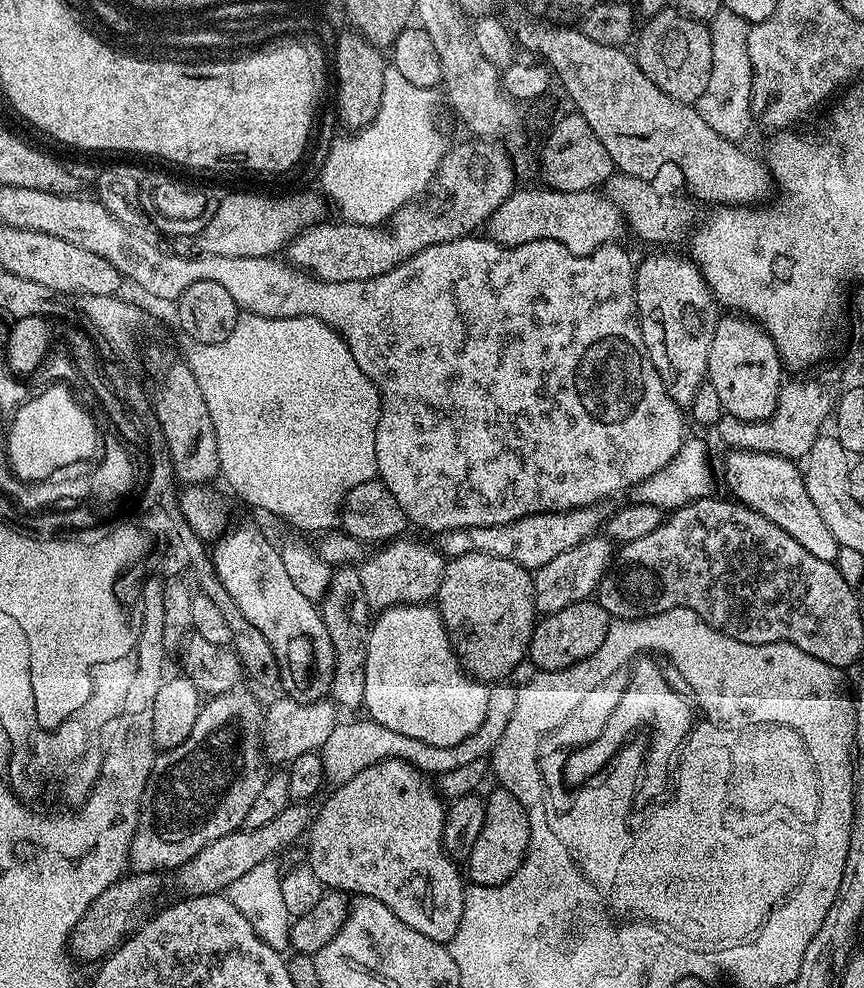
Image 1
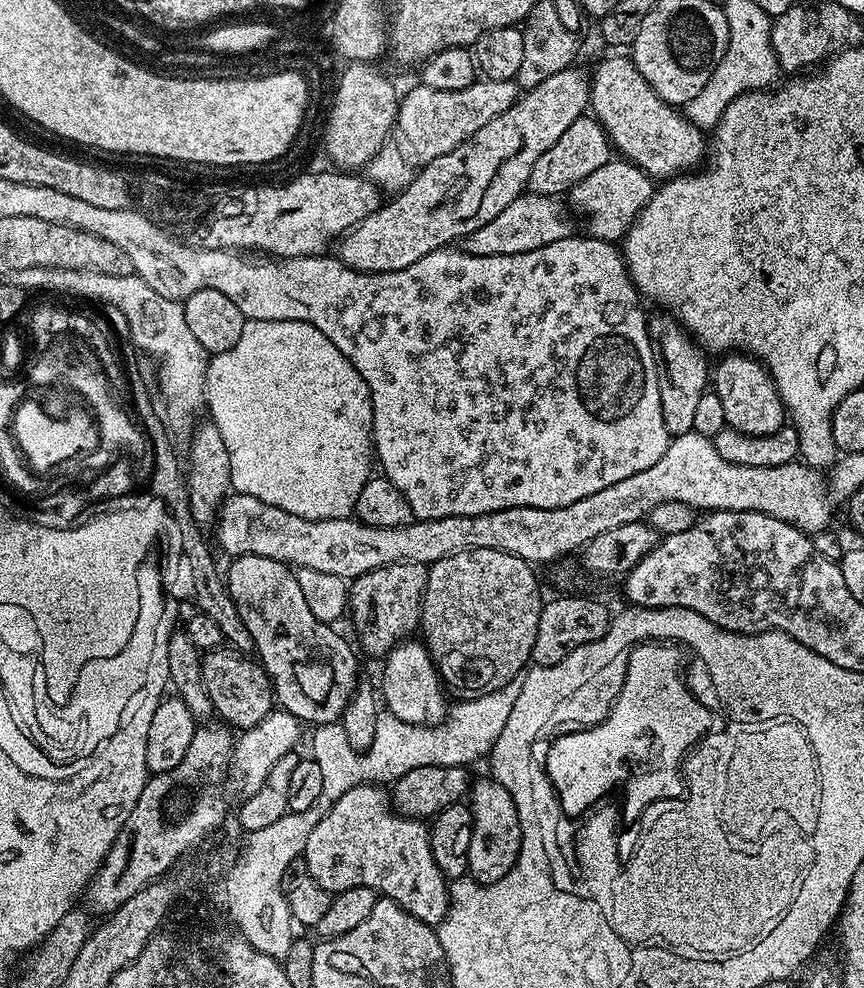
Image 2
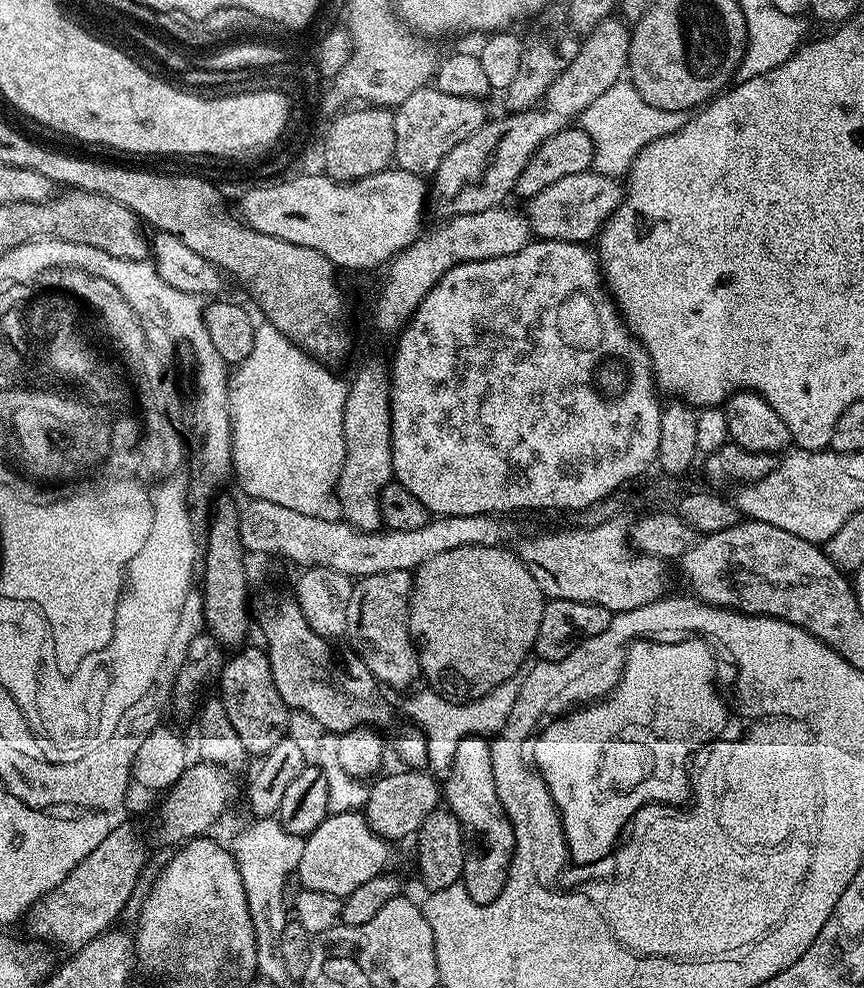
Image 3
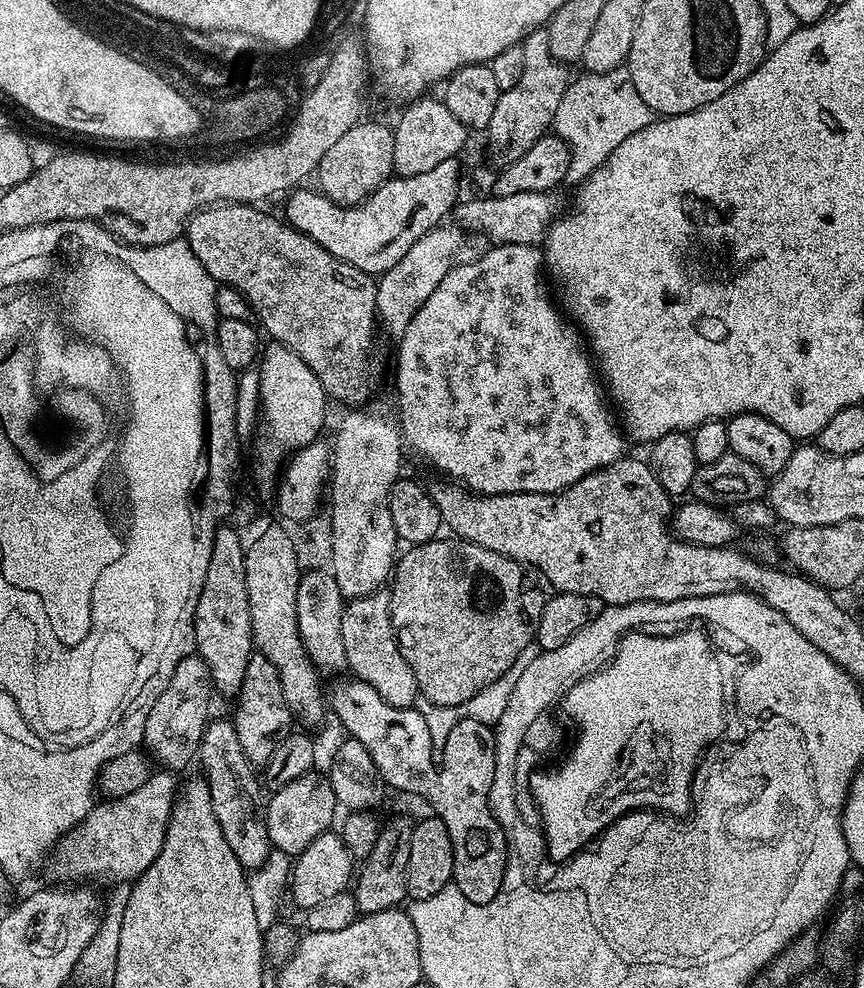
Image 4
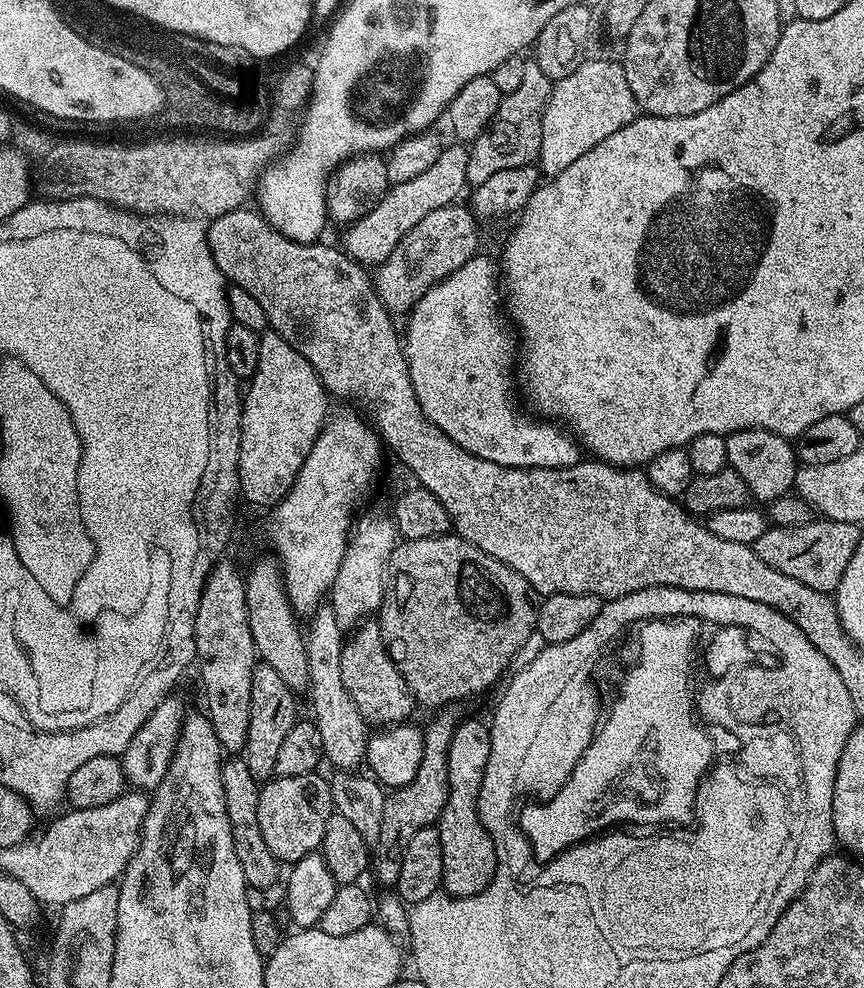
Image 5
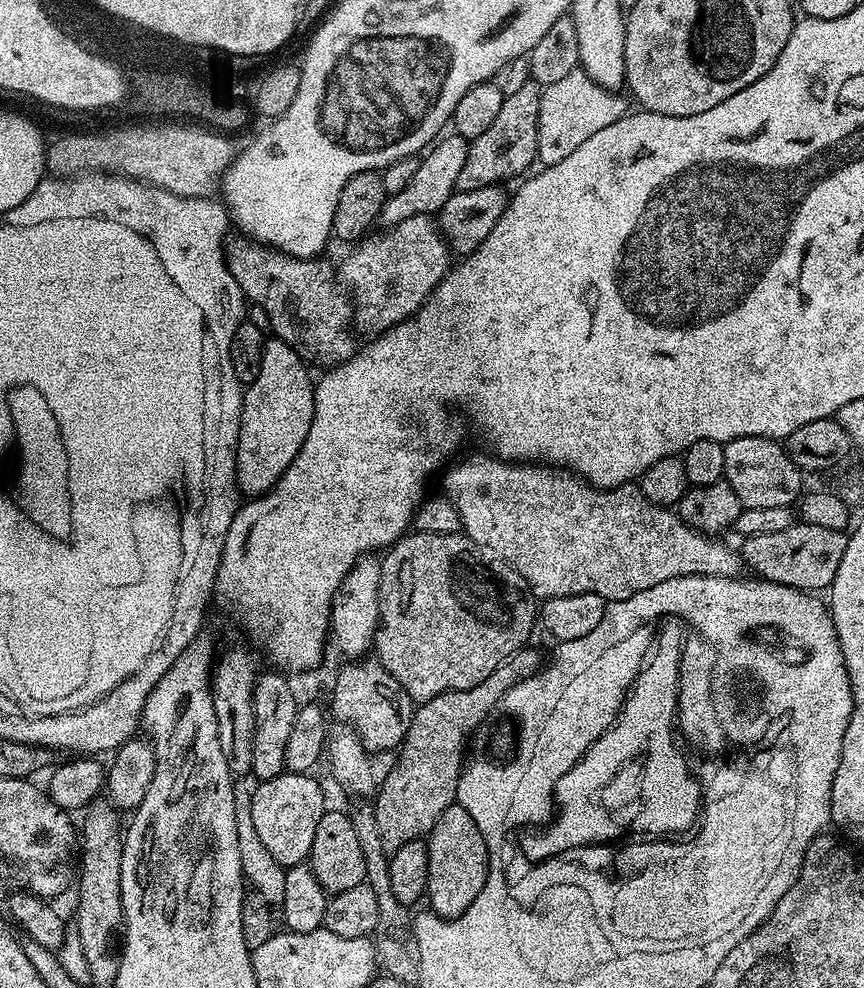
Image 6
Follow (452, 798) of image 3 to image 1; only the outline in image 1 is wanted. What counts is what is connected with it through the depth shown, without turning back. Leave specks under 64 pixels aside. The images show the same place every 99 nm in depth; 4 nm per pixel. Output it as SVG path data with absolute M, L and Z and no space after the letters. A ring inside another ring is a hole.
M499 786L493 789L486 796L486 822L482 822L482 834L478 834L478 842L474 842L474 850L466 862L466 876L471 883L473 880L484 888L503 889L508 879L518 870L518 866L522 866L530 842L530 822L526 818L522 802L518 802L514 794Z

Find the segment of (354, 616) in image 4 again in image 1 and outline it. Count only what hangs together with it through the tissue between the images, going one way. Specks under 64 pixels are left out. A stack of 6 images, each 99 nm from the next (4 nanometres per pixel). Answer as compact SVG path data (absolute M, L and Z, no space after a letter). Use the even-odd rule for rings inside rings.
M397 538L377 547L373 551L377 552L359 565L362 590L366 590L369 609L383 610L396 604L423 604L435 601L436 591L442 582L446 557L439 547L432 545L431 548L420 540L408 539Z

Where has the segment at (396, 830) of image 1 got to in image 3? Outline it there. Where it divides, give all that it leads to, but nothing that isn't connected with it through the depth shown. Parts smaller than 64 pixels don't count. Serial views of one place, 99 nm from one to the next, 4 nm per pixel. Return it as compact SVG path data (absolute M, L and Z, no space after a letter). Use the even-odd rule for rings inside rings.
M359 811L334 813L304 840L301 861L295 870L295 879L300 879L301 889L322 890L322 894L334 894L341 898L358 890L370 878L383 876L388 868L389 841L382 839L366 822Z

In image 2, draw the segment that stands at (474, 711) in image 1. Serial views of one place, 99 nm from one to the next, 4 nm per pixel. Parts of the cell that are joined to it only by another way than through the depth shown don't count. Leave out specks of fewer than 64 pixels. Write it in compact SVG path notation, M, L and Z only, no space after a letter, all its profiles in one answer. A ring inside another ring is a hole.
M408 638L396 645L387 656L383 657L384 692L382 688L382 704L403 722L434 725L445 718L444 704L445 685L436 670L436 663L428 653L427 647L419 639Z

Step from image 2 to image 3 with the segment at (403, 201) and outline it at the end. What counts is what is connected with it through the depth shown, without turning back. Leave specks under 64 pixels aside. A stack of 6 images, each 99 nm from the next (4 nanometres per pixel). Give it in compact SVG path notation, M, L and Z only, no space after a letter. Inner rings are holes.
M610 15L602 22L598 22L598 26L594 26L594 30L580 40L580 49L574 62L570 62L570 66L566 66L566 70L562 70L562 74L558 74L558 78L554 78L554 82L548 87L548 93L536 107L528 109L527 112L512 112L507 114L508 116L502 117L501 120L489 119L477 132L470 134L470 138L466 138L466 142L458 142L458 146L454 146L454 150L450 150L450 154L446 154L446 158L442 158L442 162L430 177L431 207L436 207L441 212L441 217L444 218L462 214L478 214L482 210L501 207L507 201L504 199L508 195L510 197L513 195L518 178L522 174L526 162L534 154L534 150L538 150L538 146L542 146L542 142L546 142L546 138L569 127L584 113L586 106L590 106L590 102L594 102L594 98L606 94L606 90L610 90L610 86L625 79L631 41L632 33L629 25L623 19Z

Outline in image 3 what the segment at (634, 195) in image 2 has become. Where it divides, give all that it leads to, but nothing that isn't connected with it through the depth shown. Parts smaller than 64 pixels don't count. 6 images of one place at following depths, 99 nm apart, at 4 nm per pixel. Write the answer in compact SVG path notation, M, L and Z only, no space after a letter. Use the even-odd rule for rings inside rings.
M589 170L582 174L566 174L551 186L546 186L528 201L526 215L533 237L542 240L561 240L587 245L599 237L604 224L624 198L624 188L615 176L604 176ZM592 240L592 241L588 241Z

